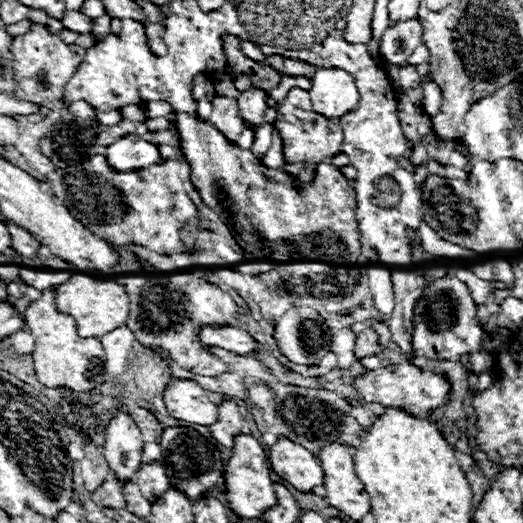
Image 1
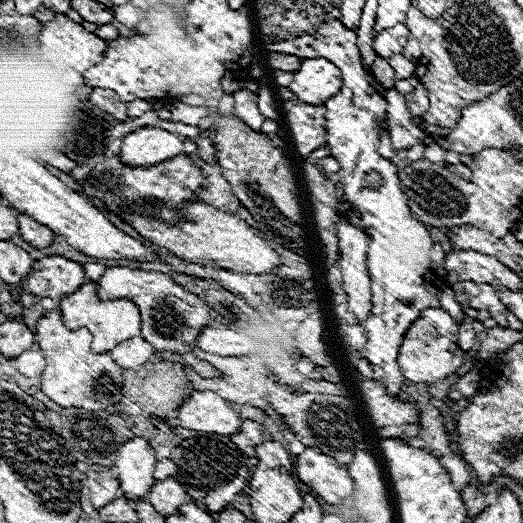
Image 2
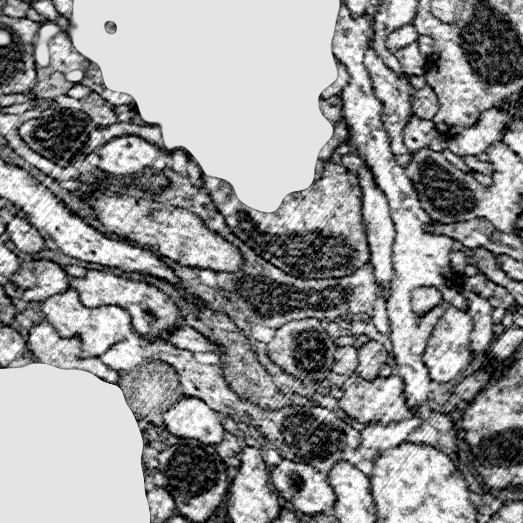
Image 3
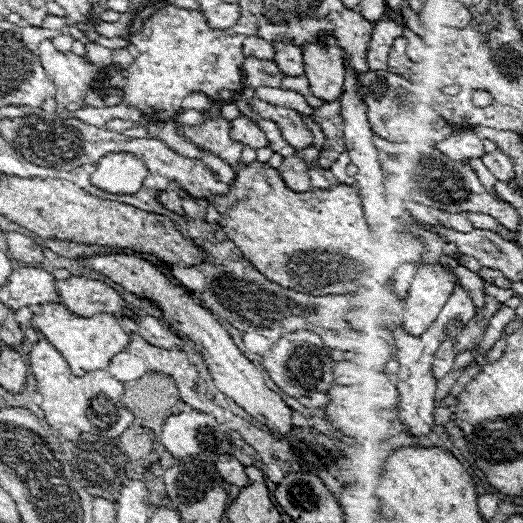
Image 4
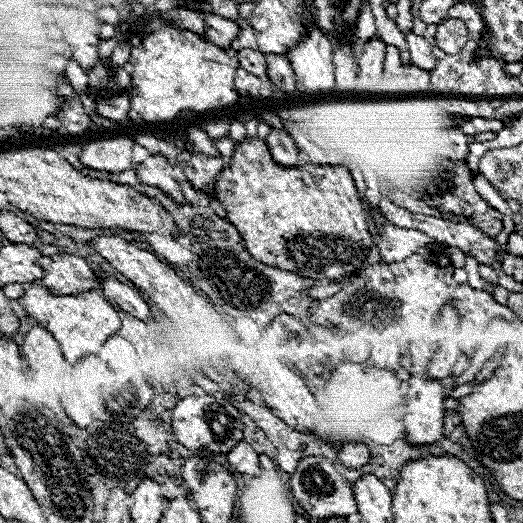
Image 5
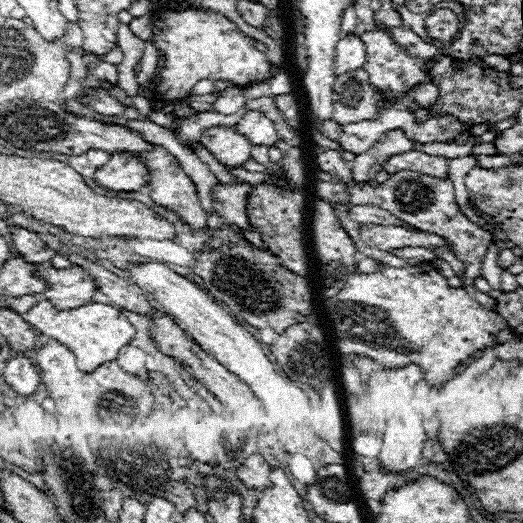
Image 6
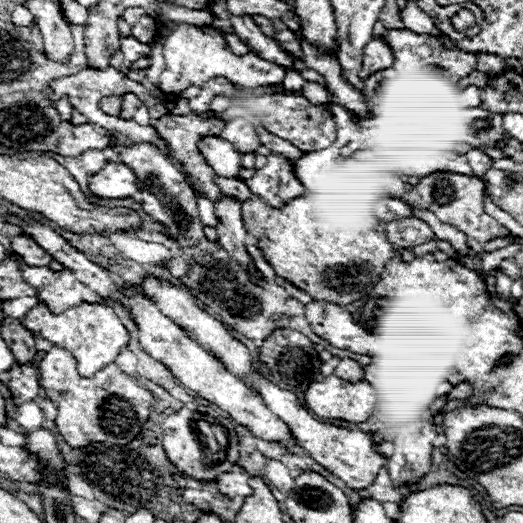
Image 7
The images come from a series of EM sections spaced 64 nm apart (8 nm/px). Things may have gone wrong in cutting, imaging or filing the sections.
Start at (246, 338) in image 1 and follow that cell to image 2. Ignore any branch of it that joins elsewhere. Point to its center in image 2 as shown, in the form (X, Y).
(219, 341)

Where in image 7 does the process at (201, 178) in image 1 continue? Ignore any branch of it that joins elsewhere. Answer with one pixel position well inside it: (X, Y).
(335, 249)

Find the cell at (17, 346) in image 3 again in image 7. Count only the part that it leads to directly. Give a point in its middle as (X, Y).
(25, 387)

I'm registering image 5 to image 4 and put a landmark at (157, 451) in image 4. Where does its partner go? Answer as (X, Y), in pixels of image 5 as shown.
(168, 434)

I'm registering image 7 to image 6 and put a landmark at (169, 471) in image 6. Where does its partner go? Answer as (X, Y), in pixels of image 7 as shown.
(149, 474)

